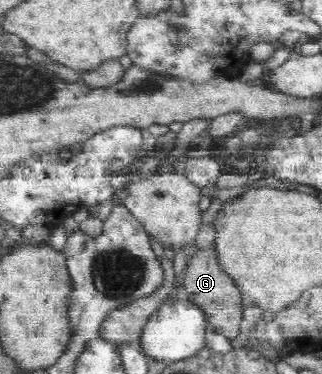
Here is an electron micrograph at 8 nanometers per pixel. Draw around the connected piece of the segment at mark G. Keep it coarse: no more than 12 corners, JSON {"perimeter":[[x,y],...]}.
{"perimeter":[[214,249],[196,250],[183,286],[212,331],[245,328],[246,303]]}

